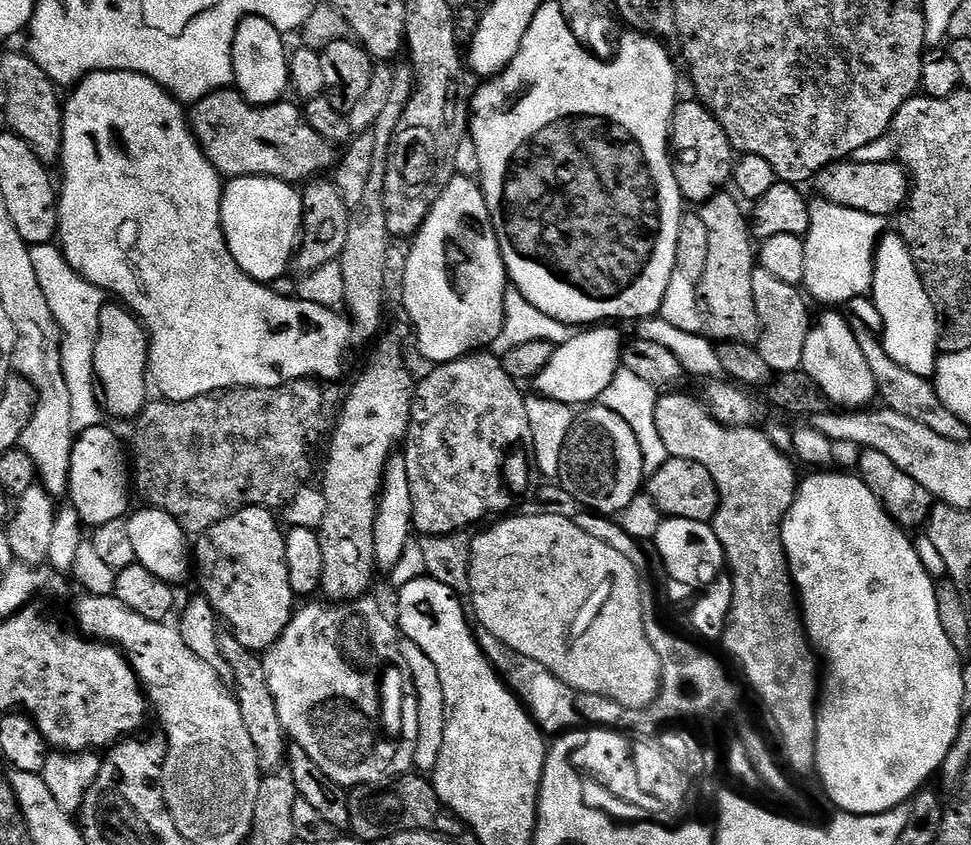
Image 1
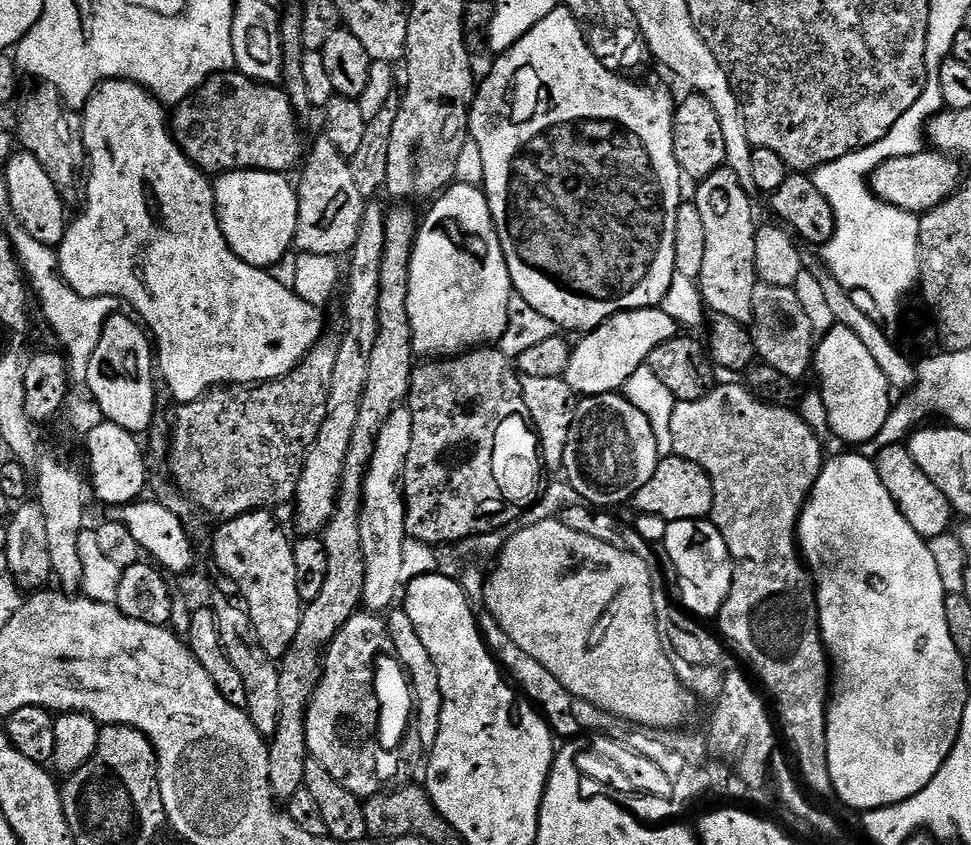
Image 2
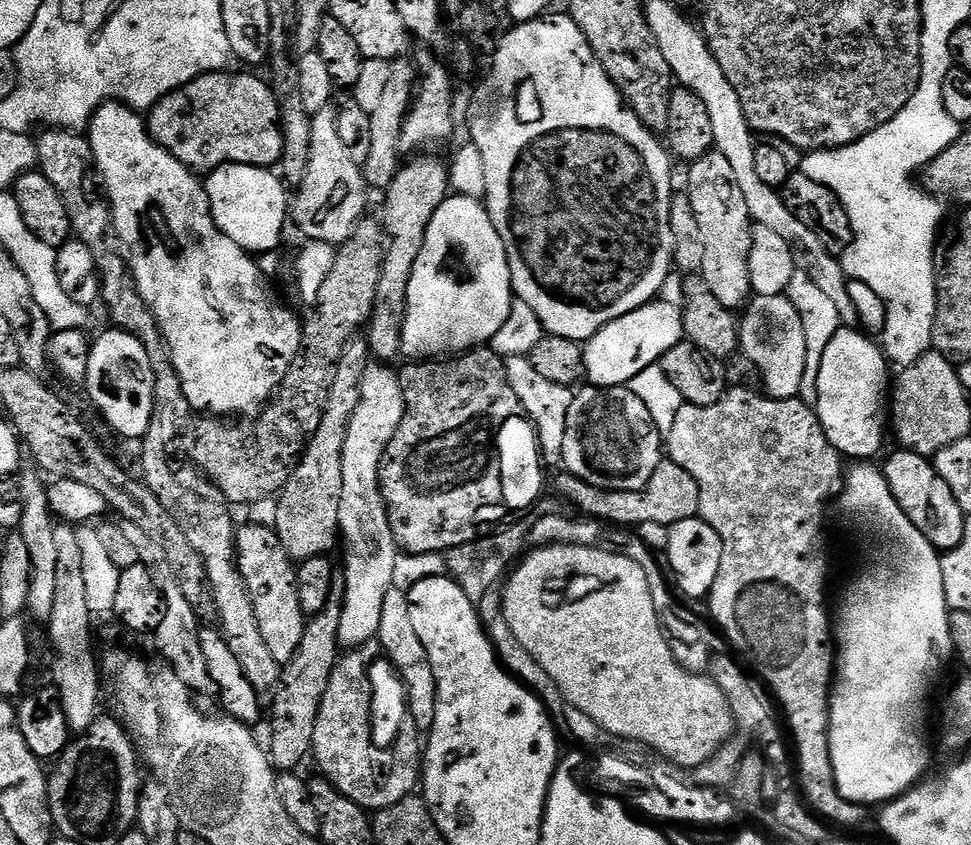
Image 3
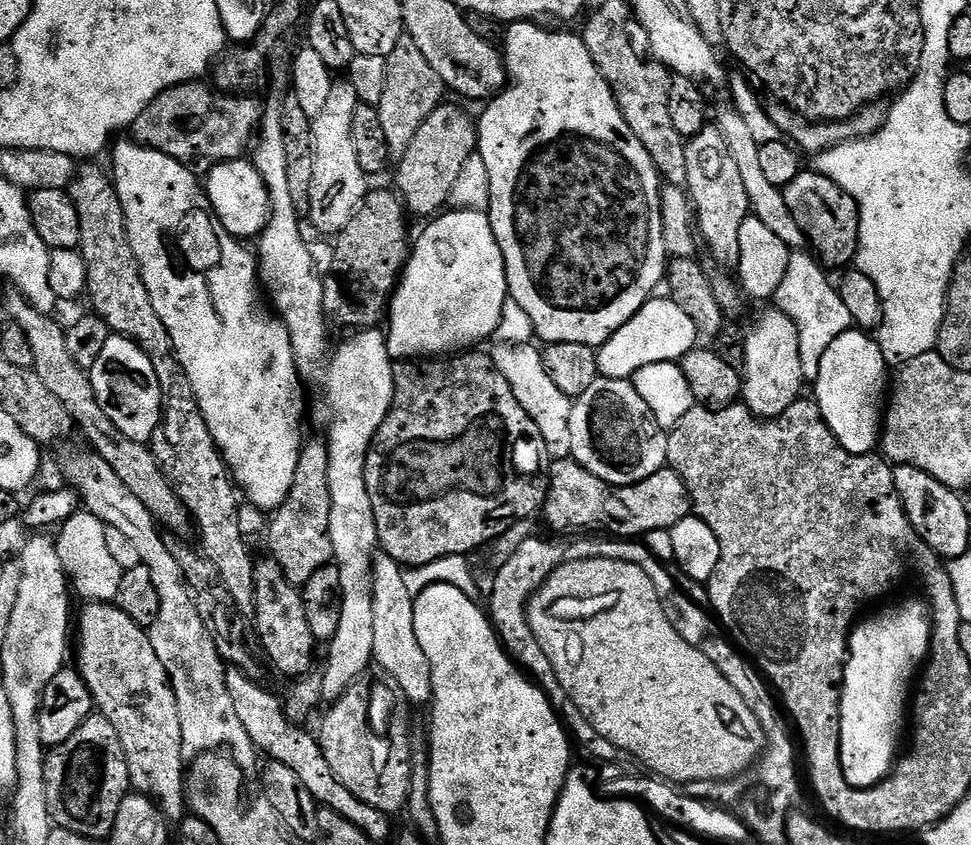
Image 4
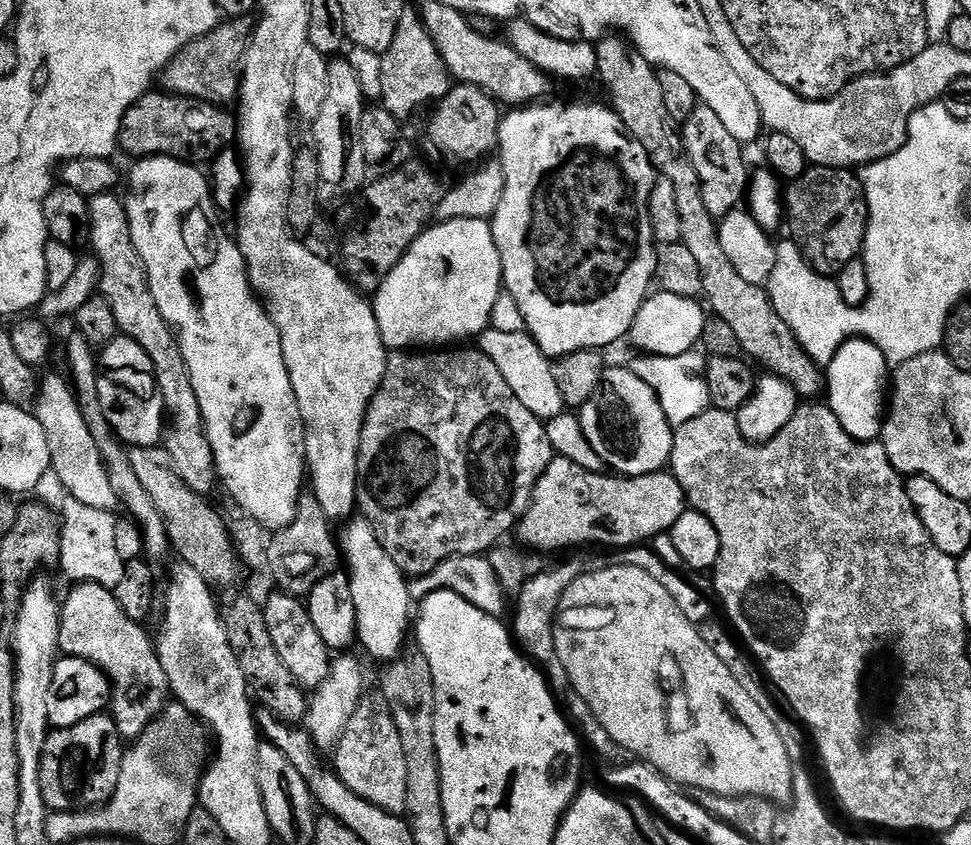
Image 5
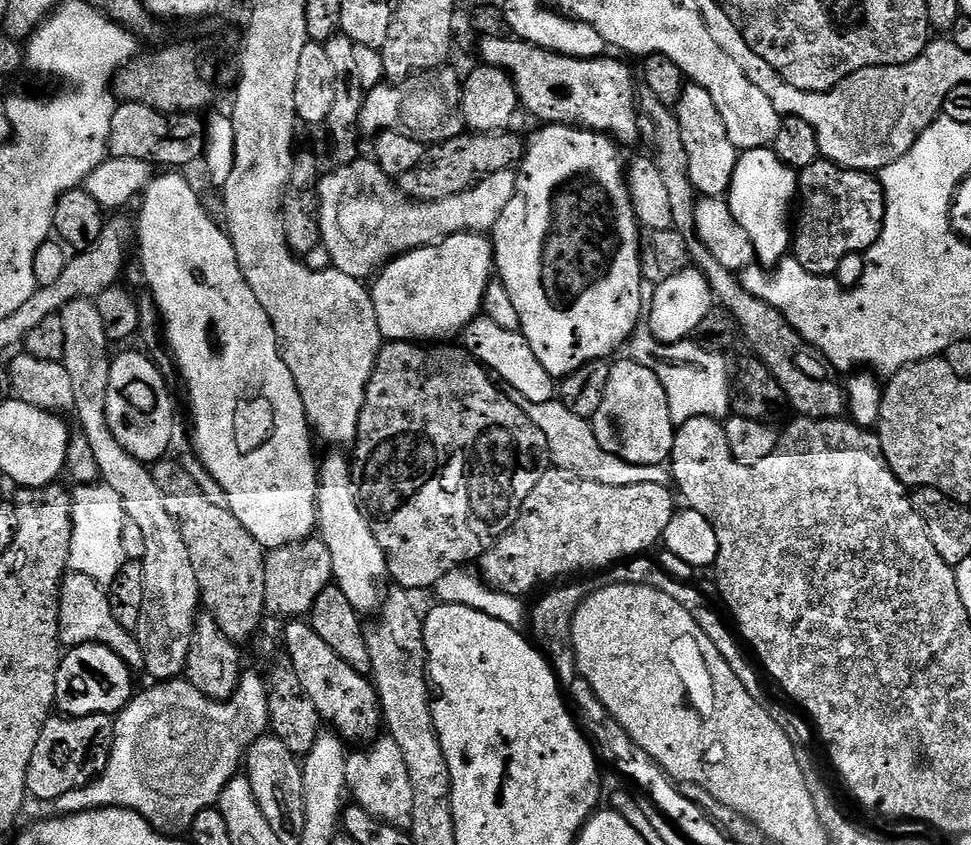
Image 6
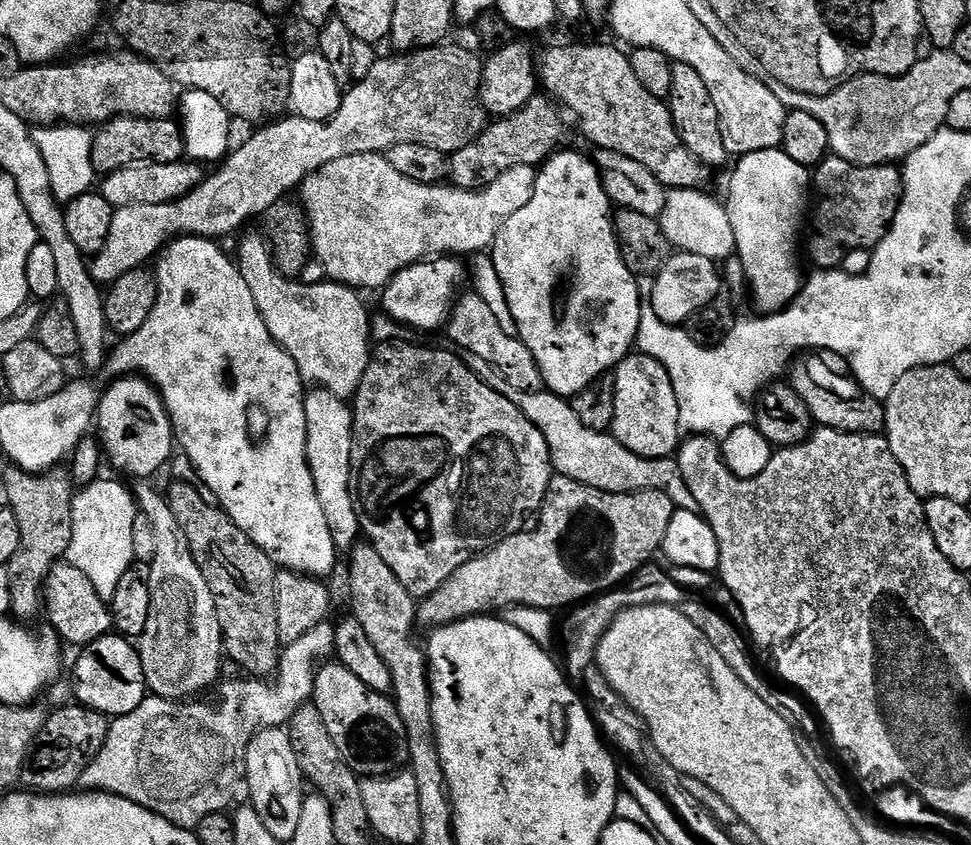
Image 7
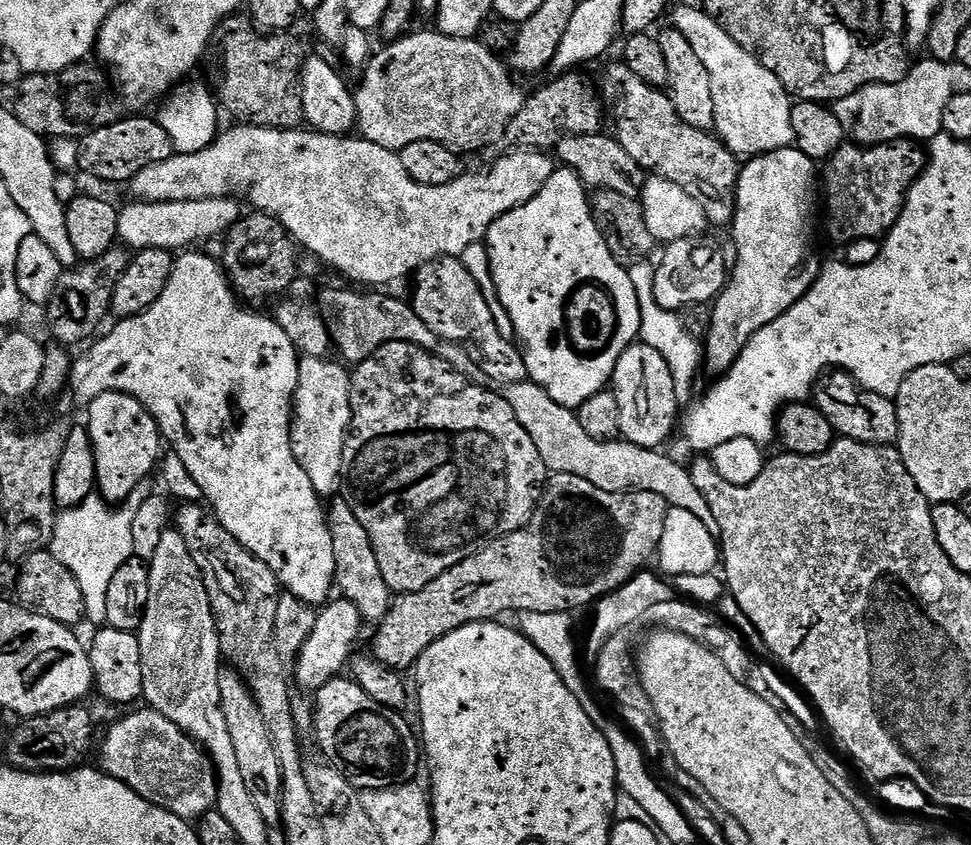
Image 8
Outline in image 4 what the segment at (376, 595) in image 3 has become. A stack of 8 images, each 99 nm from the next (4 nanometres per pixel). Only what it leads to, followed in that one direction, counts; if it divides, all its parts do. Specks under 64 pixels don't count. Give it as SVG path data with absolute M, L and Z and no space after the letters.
M379 327L357 331L353 340L344 340L332 352L324 377L320 380L320 392L324 397L320 404L328 411L328 481L330 482L330 542L332 559L338 566L342 578L342 619L338 622L338 634L327 641L328 657L322 669L322 694L324 700L334 702L342 693L365 675L374 661L374 602L372 601L372 561L378 552L380 539L378 526L374 522L374 506L370 502L370 490L366 484L366 462L372 441L380 433L380 427L388 419L392 405L396 402L396 383L394 382L394 361L388 353L388 337Z

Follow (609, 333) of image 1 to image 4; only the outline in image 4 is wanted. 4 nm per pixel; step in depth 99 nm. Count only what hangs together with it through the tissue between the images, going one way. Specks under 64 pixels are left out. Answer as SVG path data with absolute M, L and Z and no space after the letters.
M653 298L643 304L638 310L638 314L634 314L634 318L630 318L630 322L623 324L608 341L599 345L596 354L596 361L600 367L599 375L611 380L631 380L636 372L651 364L671 364L683 360L688 352L697 347L697 344L696 327L694 322L690 322L689 316L682 311L682 306L678 306L671 298L664 298L664 300Z

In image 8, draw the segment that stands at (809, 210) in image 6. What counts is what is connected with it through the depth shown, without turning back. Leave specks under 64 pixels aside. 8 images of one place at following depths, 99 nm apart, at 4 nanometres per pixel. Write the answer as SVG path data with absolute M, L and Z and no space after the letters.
M911 140L871 146L845 143L822 168L822 188L824 184L828 195L829 238L847 246L858 239L879 241L887 236L902 214L912 183L925 167L925 149Z

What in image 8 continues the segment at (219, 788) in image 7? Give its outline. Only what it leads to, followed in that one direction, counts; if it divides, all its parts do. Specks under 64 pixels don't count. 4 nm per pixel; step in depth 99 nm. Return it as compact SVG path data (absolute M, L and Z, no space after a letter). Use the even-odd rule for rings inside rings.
M336 598L319 609L314 622L314 634L310 634L306 646L302 646L294 665L295 683L297 680L305 688L301 688L305 693L315 694L322 686L326 686L326 682L337 679L343 673L340 672L343 668L345 671L349 667L350 657L354 652L352 647L360 636L360 627L362 621L358 614L358 606L354 606L354 602ZM147 706L141 709L109 730L100 752L99 767L106 775L130 786L130 790L146 802L183 820L199 821L201 816L216 808L218 786L212 760L192 737L174 726L170 718Z

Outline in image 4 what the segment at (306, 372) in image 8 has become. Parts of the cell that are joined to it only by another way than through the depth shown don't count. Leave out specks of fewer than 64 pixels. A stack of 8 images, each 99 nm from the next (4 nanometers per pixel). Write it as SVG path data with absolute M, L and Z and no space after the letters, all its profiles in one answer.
M383 554L372 561L372 601L374 602L374 654L375 667L385 672L383 675L398 689L399 695L412 704L432 703L432 679L430 678L430 662L426 662L426 654L422 654L422 646L418 646L418 634L414 634L414 597L406 590L403 581L405 569L397 564L394 558Z

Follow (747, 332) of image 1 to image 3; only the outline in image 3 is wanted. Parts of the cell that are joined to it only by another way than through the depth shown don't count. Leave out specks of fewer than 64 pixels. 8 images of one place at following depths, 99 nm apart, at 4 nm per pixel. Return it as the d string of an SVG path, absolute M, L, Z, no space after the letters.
M707 152L702 158L691 161L688 172L688 188L686 194L690 198L690 206L694 206L694 218L698 218L698 227L702 234L703 261L699 275L714 293L714 298L722 302L722 306L740 310L747 305L753 295L750 282L750 246L752 245L752 229L754 221L750 210L746 210L746 197L738 186L738 178L734 178L734 169L730 161L721 152Z

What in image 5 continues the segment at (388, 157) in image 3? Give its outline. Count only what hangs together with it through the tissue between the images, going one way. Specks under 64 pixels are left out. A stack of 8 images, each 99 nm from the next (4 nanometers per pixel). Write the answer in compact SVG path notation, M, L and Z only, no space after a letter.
M405 7L402 18L398 18L398 30L394 30L394 42L390 42L390 50L382 53L380 61L382 107L401 122L407 121L406 118L411 112L443 100L444 95L454 86L442 54L438 52L438 46L434 46L434 38L430 38L424 19L415 7Z

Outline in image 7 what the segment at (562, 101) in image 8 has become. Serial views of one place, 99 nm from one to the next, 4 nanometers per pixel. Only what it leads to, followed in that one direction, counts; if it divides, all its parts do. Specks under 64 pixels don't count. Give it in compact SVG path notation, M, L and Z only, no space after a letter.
M544 94L533 96L522 110L493 119L462 150L451 153L447 179L457 188L473 190L494 182L514 166L539 166L561 147L564 140L564 116L561 105Z

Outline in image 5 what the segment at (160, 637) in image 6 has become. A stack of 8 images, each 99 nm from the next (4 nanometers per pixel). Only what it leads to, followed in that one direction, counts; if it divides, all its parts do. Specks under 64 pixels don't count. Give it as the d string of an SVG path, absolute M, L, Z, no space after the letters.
M72 334L68 340L68 368L72 371L70 384L74 389L76 401L80 404L82 414L86 418L86 426L90 426L90 434L94 434L94 442L98 442L98 450L110 474L110 484L114 486L114 492L118 494L121 505L125 509L128 507L127 515L138 525L144 537L145 553L149 557L169 555L168 531L162 514L158 514L154 502L150 502L150 494L146 494L142 482L138 482L138 474L134 474L134 466L130 466L125 445L122 446L116 441L116 436L112 433L113 425L104 416L96 381L100 377L97 353L92 345L87 344L79 334Z

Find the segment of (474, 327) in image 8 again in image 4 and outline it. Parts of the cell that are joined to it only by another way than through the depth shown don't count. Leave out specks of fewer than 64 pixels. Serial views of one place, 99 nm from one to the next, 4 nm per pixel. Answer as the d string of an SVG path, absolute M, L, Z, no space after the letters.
M535 343L527 344L499 344L495 349L491 349L490 355L494 366L510 382L510 390L514 390L514 398L530 414L530 418L538 426L540 436L544 439L545 445L552 444L567 445L570 438L570 414L572 413L573 397L562 394L558 386L554 386L554 381L550 374L546 374L544 365L544 353Z

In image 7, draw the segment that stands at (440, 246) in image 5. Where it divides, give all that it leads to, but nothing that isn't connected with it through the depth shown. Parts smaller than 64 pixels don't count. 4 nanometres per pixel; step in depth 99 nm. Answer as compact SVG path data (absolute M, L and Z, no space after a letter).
M451 255L419 260L417 264L403 268L384 285L382 295L384 295L385 309L383 308L383 311L388 319L395 320L405 329L421 328L424 332L432 332L435 328L443 329L453 303L461 291L460 283L463 280L465 283L465 265Z

